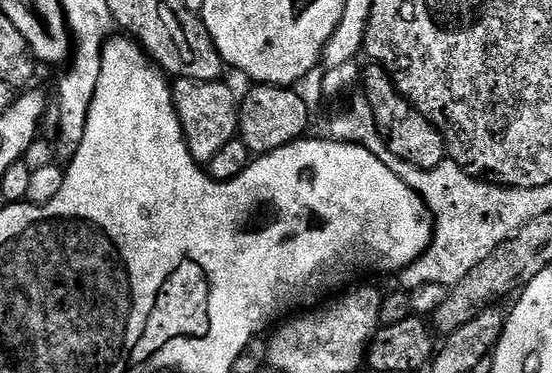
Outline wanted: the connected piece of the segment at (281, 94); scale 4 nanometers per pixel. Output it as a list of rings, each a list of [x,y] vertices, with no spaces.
[[[257,85],[246,97],[242,96],[237,111],[239,140],[249,148],[250,154],[264,155],[287,147],[292,141],[302,140],[309,125],[309,105],[293,87]]]

